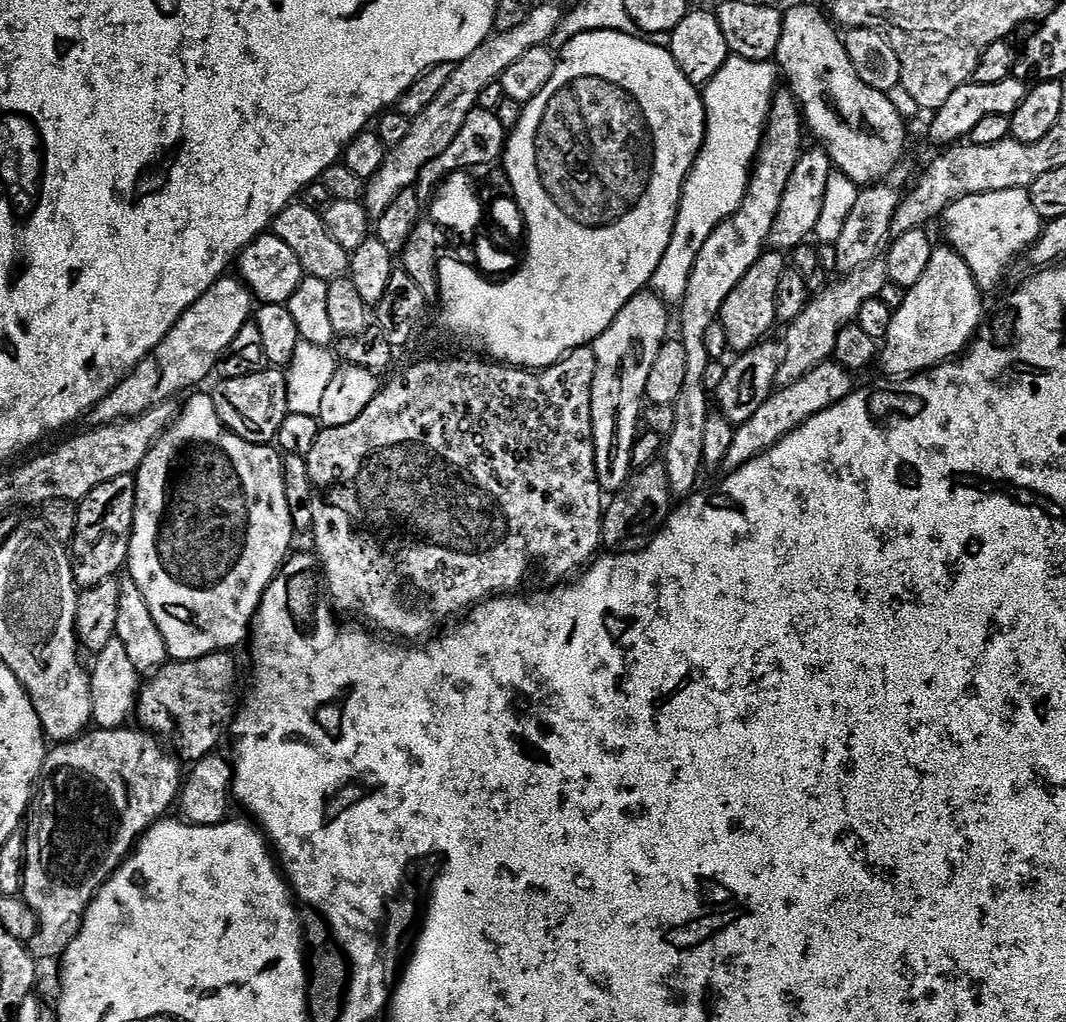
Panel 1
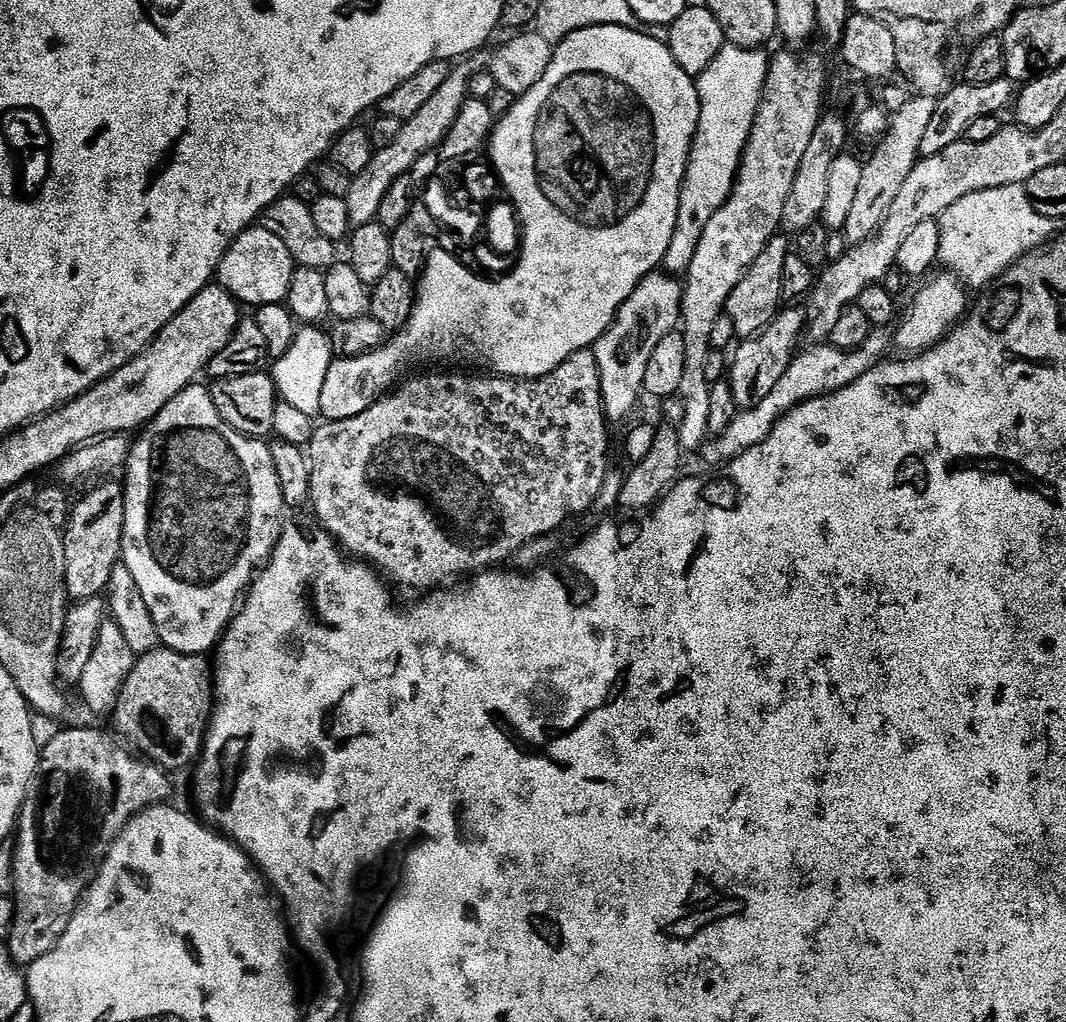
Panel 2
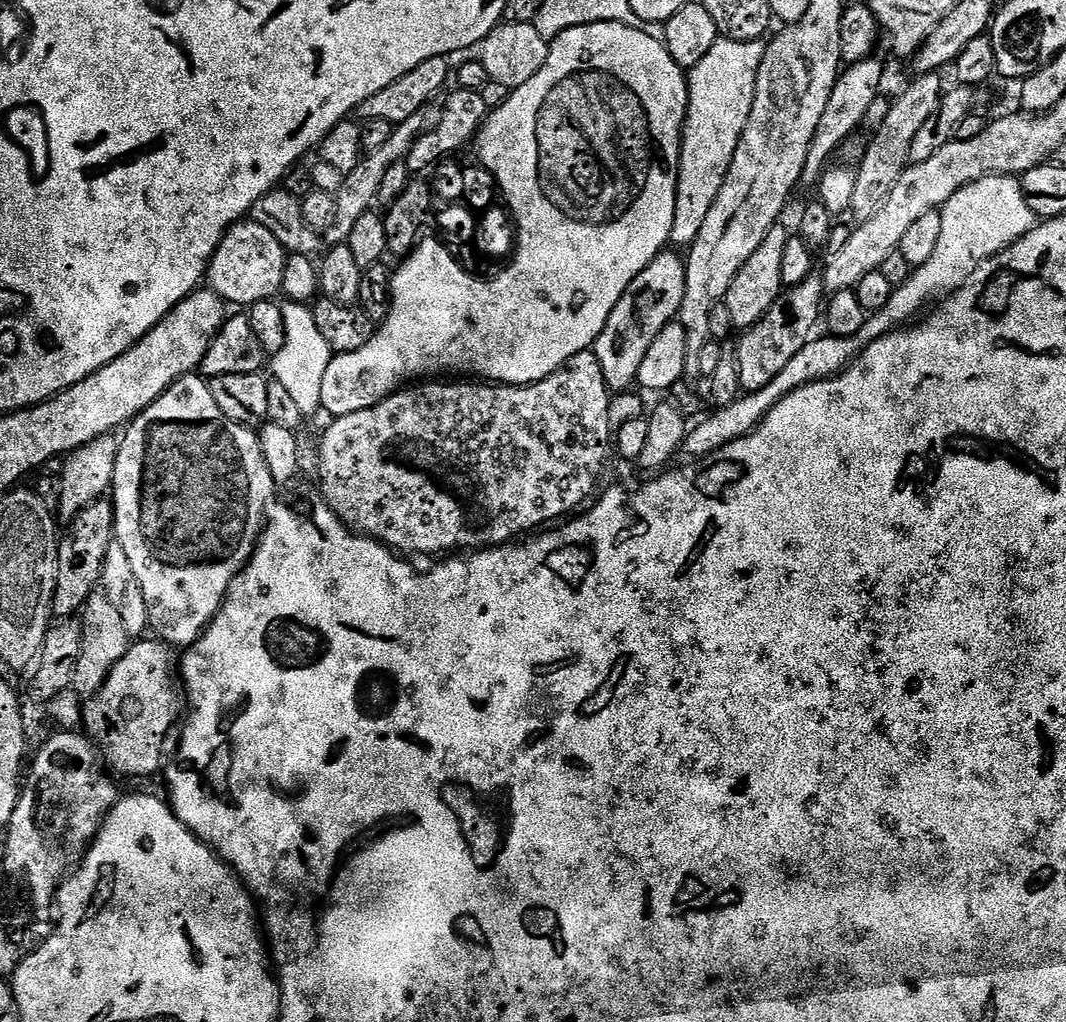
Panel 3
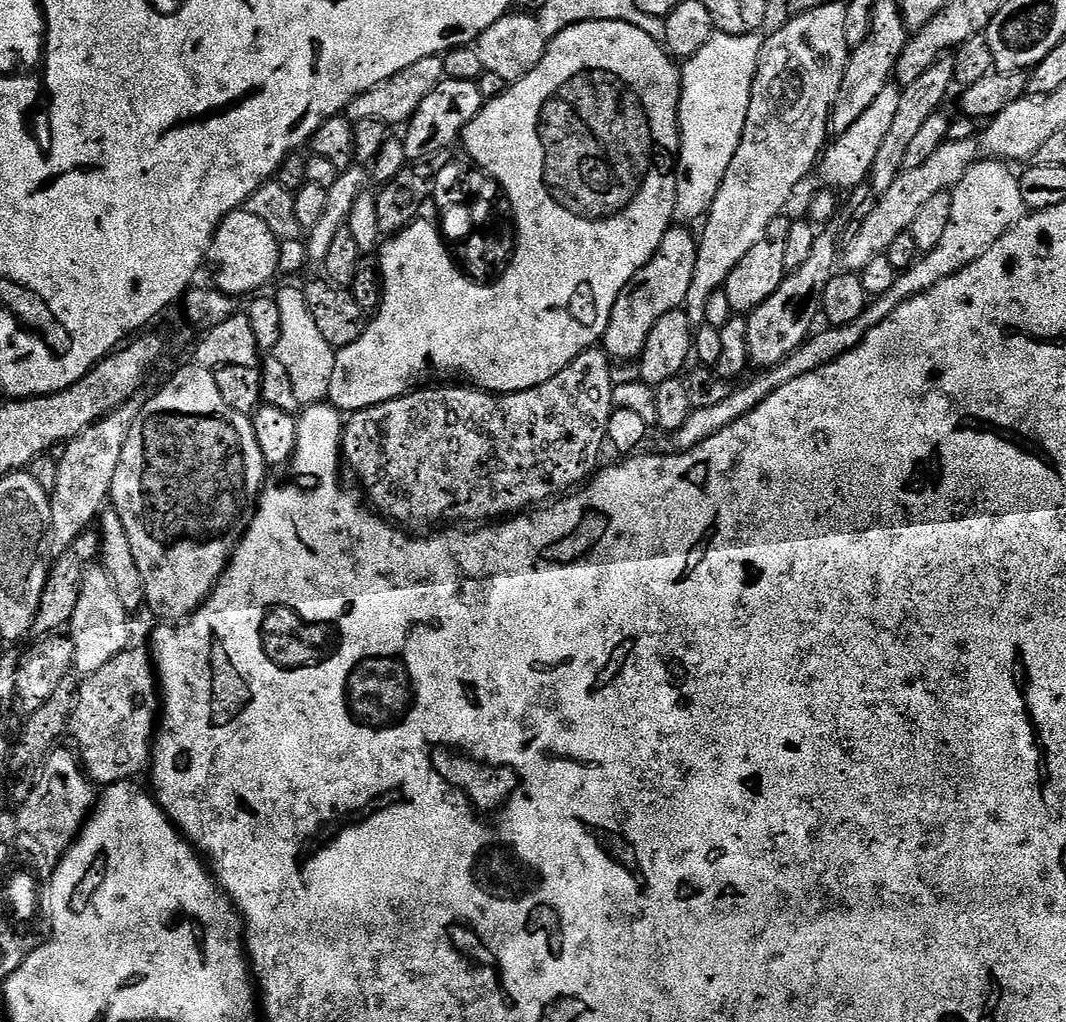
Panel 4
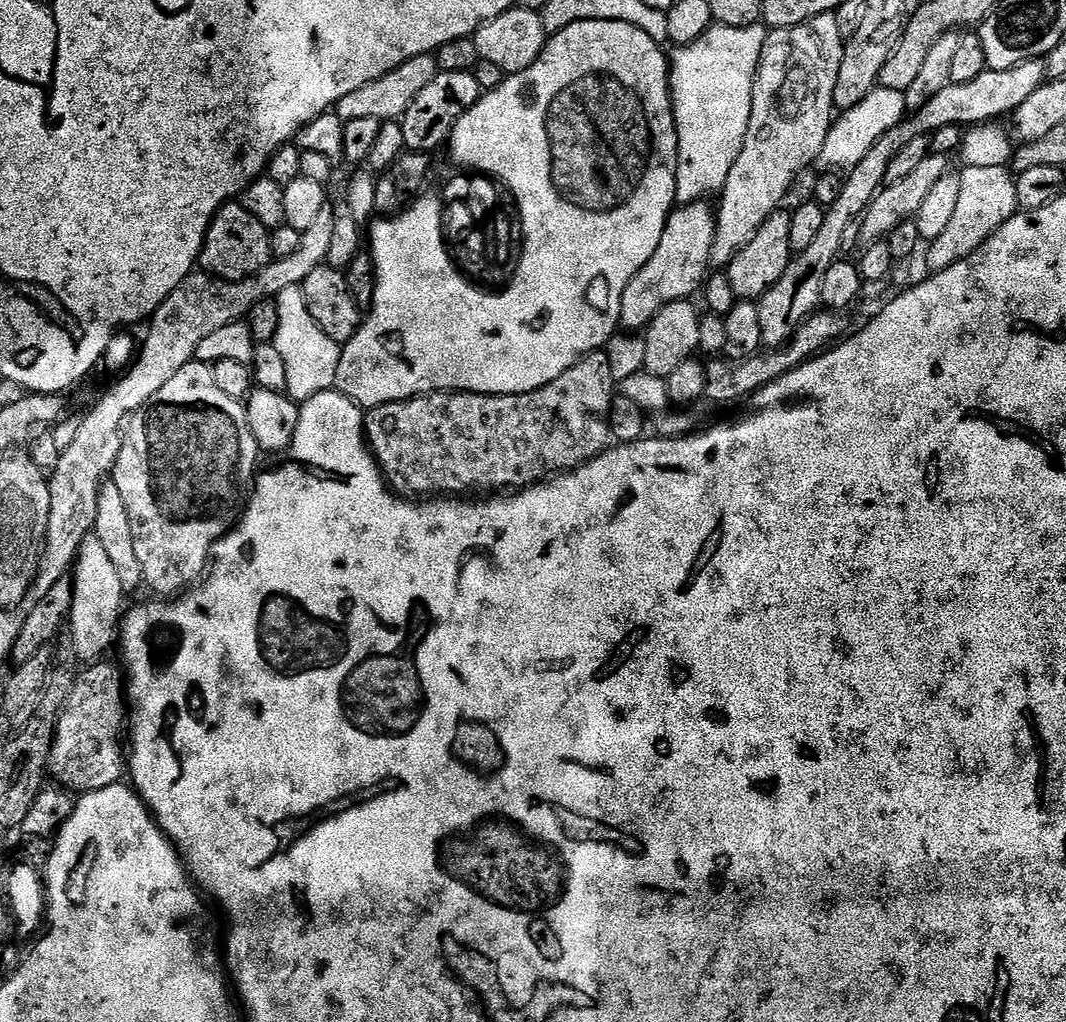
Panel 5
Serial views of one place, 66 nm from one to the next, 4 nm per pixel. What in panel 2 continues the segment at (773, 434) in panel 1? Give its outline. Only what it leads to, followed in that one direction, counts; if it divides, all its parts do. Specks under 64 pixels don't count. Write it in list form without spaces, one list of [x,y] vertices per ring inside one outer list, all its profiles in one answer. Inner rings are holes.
[[[873,327],[866,342],[862,342],[862,346],[852,352],[844,352],[827,342],[820,342],[810,347],[812,348],[806,352],[801,351],[793,358],[786,374],[782,374],[782,379],[774,386],[774,390],[770,390],[770,395],[762,398],[758,406],[737,411],[722,436],[707,439],[698,451],[699,457],[702,456],[703,460],[712,466],[727,465],[733,457],[740,456],[746,450],[762,443],[770,434],[770,430],[774,430],[776,423],[791,408],[797,408],[799,404],[819,396],[829,396],[832,392],[850,386],[850,382],[858,382],[858,378],[862,378],[866,370],[881,363],[891,353],[888,351],[893,351],[894,332],[891,327]]]

